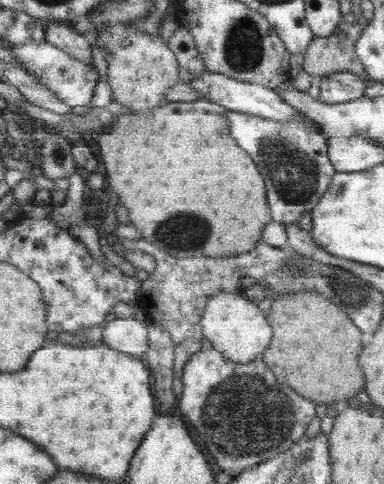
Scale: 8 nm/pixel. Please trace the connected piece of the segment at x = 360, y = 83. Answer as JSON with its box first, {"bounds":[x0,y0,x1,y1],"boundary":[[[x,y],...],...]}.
{"bounds":[317,72,368,103],"boundary":[[[342,72],[317,80],[320,85],[318,99],[325,103],[350,102],[365,96],[368,83],[352,72]]]}

